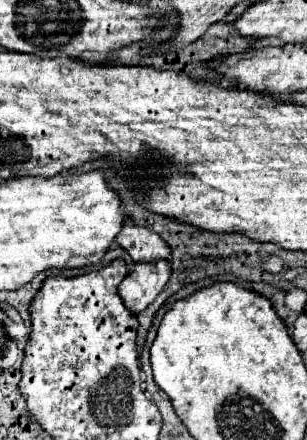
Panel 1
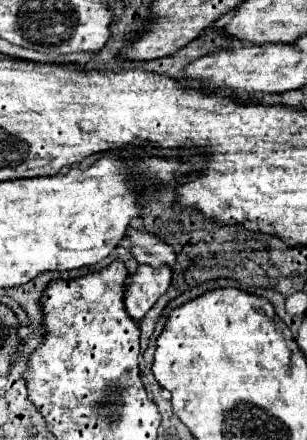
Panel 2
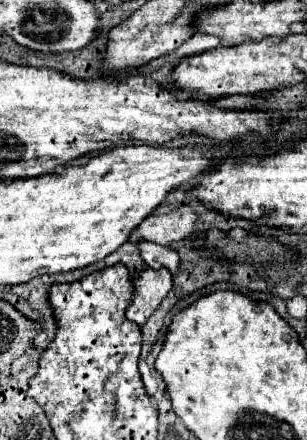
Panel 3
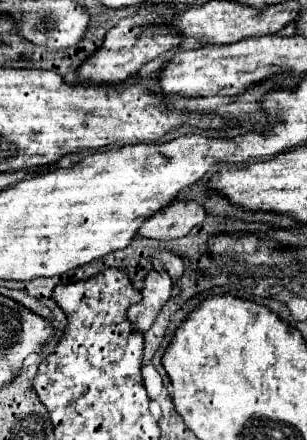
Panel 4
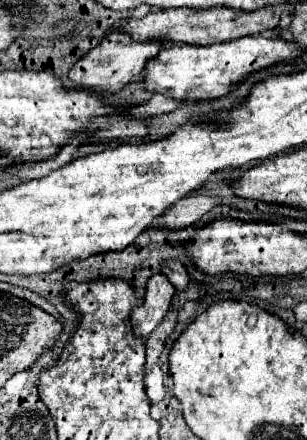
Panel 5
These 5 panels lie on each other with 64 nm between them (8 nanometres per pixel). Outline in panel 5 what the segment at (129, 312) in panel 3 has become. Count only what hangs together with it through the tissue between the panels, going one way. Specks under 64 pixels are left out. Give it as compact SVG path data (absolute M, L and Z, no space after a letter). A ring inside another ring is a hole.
M152 274L146 282L146 294L144 294L144 304L134 306L130 314L132 328L136 336L146 338L164 318L170 300L174 296L176 288L172 288L170 280L164 274Z

